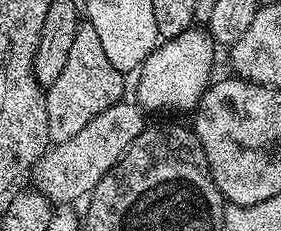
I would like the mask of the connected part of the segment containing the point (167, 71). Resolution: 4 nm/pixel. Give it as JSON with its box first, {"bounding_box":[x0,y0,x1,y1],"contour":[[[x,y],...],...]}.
{"bounding_box":[137,26,216,113],"contour":[[[195,26],[171,40],[162,40],[152,54],[148,54],[137,73],[137,103],[147,113],[186,112],[193,113],[200,98],[212,83],[210,71],[214,68],[216,45],[205,27]]]}

